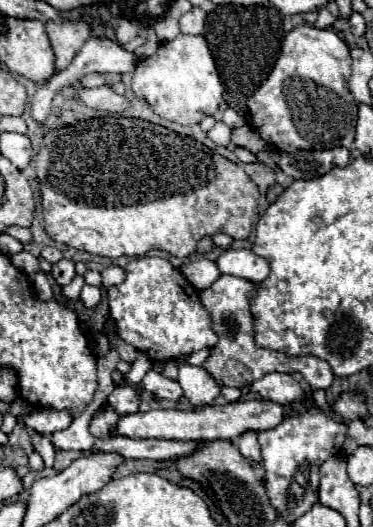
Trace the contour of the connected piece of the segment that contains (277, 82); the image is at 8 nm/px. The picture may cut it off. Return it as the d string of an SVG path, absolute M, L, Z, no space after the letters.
M301 24L293 28L281 46L281 54L267 76L267 80L247 98L247 108L251 124L257 134L279 152L299 152L299 150L327 150L345 146L351 148L355 140L357 122L357 102L353 100L347 78L351 76L351 56L347 44L333 32L321 30L311 24Z

